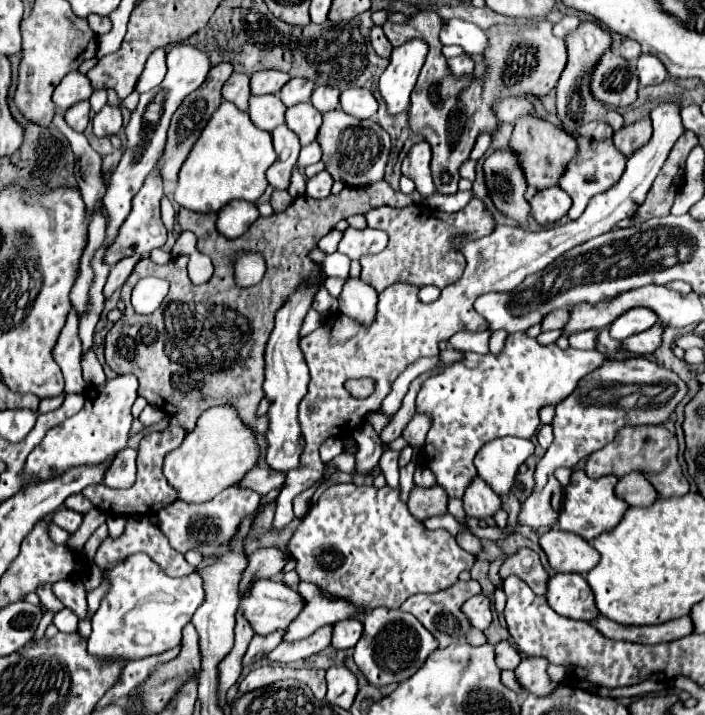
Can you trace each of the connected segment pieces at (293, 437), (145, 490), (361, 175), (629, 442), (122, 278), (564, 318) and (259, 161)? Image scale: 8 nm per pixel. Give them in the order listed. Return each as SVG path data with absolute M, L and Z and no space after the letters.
M306 277L294 293L288 295L288 301L282 309L276 313L276 323L272 329L272 335L268 339L266 351L264 351L264 397L270 401L268 409L268 431L264 435L266 439L266 465L274 471L290 471L298 465L302 447L300 447L300 423L298 423L298 403L306 395L306 385L310 381L306 361L302 357L302 351L298 347L298 331L300 325L314 301L314 295L318 293L322 281L316 277Z
M170 423L168 429L164 429L160 433L152 433L142 439L140 449L138 449L138 479L136 479L134 487L108 489L102 483L98 483L98 485L86 487L82 493L86 495L86 499L90 499L90 503L96 509L110 513L110 515L114 515L114 513L122 513L126 517L130 517L130 515L146 515L146 517L156 515L156 511L160 511L164 505L176 501L176 491L168 485L168 481L162 475L162 461L172 449L176 449L182 443L184 435L186 435L186 431L180 429L178 423Z
M334 109L324 115L324 123L318 131L316 141L322 147L322 161L326 165L326 171L336 181L344 181L350 187L364 187L384 179L384 167L392 141L376 121L360 121L342 113L342 109Z
M638 425L638 427L624 427L616 437L596 453L588 455L586 459L586 475L592 479L604 475L624 477L626 473L640 471L652 483L658 497L672 497L672 495L686 495L688 481L682 475L678 463L678 441L674 433L670 433L664 425Z
M128 257L128 259L124 259L124 261L118 261L118 263L110 269L110 275L108 275L108 281L106 281L106 287L104 287L104 295L106 295L106 297L110 297L116 289L120 289L120 287L126 283L126 279L130 277L132 269L136 267L136 263L138 263L140 259L142 259L142 257Z
M554 311L544 317L542 321L542 331L552 331L552 329L562 329L568 323L568 311Z
M222 101L222 105L214 111L208 125L200 133L196 145L192 147L178 173L174 201L180 207L186 207L196 213L220 211L226 203L234 199L256 201L268 187L264 171L274 161L276 153L272 147L272 135L254 127L248 113L240 111L228 101Z

